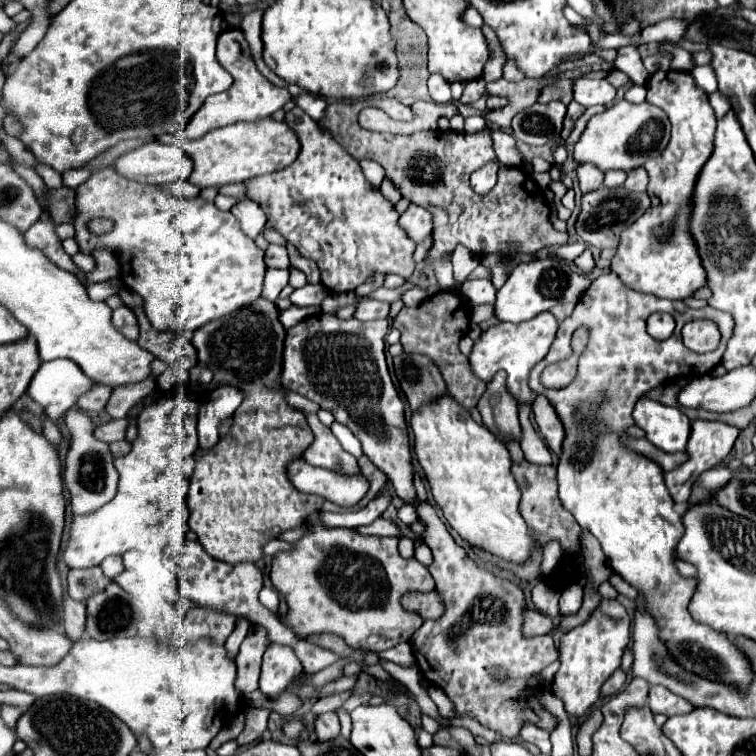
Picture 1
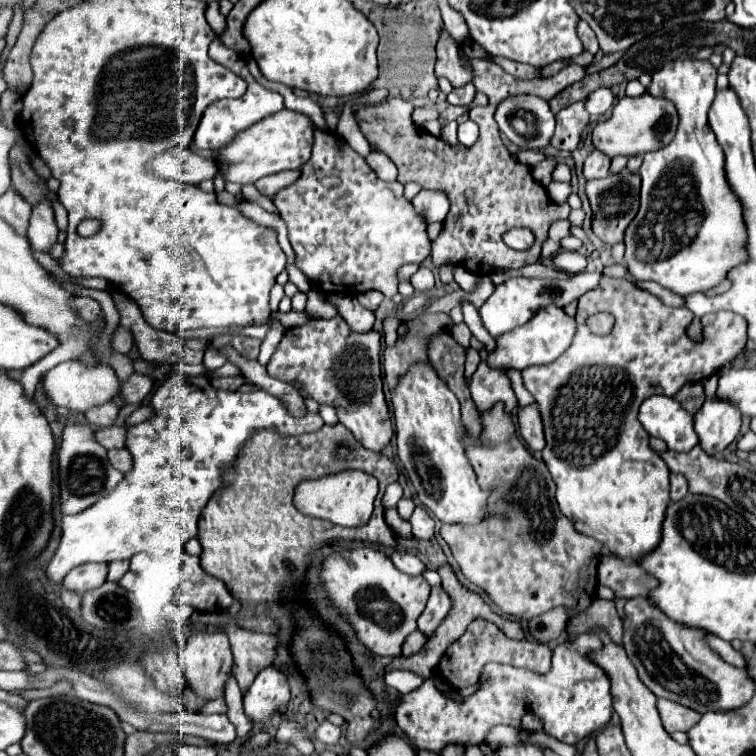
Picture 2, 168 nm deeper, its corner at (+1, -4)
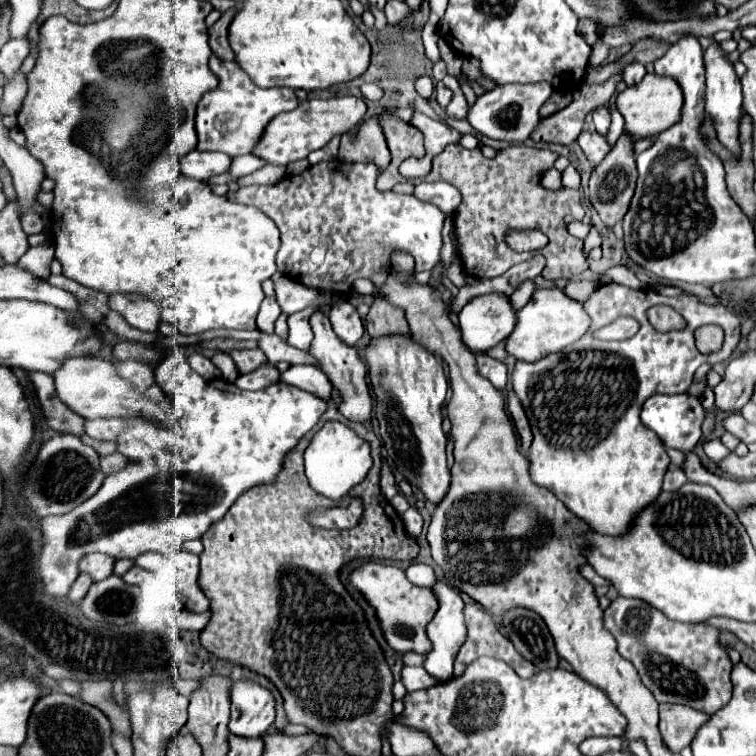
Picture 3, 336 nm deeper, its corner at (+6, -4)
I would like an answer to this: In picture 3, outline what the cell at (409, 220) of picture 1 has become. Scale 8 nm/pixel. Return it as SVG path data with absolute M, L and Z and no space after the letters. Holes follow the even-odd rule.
M421 182L415 186L413 196L437 206L445 214L451 214L461 202L461 194L447 182Z

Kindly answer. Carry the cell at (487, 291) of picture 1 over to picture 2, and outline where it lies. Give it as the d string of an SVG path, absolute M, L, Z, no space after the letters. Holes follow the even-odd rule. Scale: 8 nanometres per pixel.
M454 266L454 282L462 288L462 290L474 290L476 286L476 278L472 272L468 272L466 268L460 268L460 266Z

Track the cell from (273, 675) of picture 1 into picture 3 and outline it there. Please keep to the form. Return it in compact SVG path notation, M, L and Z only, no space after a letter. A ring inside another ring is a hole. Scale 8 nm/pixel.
M239 680L231 688L229 730L237 736L257 738L275 720L275 696L251 680Z

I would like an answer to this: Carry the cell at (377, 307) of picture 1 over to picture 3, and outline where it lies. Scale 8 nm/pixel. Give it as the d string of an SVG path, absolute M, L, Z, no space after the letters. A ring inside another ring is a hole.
M337 300L329 308L329 320L333 320L335 334L349 346L357 344L357 340L363 336L363 320L357 314L357 308L347 300Z

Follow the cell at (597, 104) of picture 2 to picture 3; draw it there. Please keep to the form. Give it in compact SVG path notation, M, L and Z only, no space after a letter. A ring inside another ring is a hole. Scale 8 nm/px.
M599 106L593 110L593 122L595 122L595 128L599 134L605 134L607 128L609 128L609 122L611 122L611 114L605 106Z

